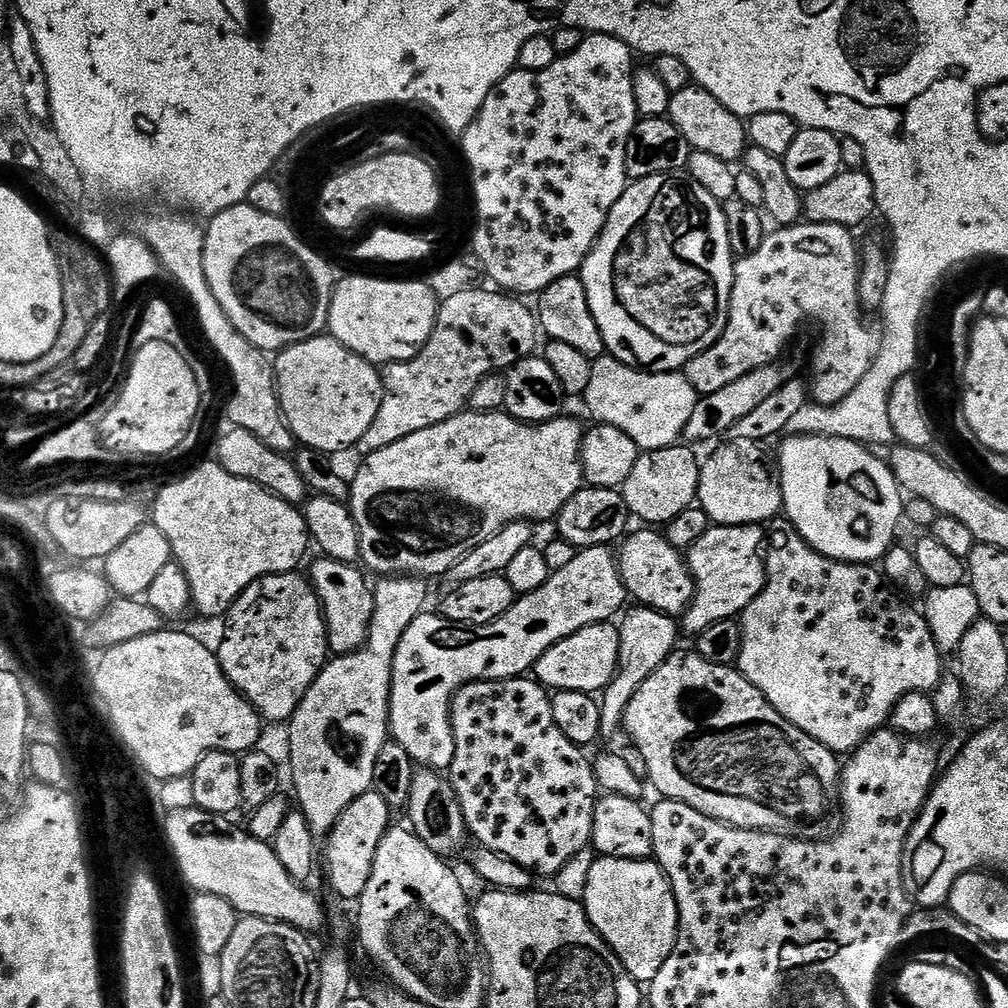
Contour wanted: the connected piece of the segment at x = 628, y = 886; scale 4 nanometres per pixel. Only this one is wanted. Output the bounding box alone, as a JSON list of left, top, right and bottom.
[582,856,678,986]

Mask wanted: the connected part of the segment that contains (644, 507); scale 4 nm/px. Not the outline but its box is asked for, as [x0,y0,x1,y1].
[622,442,702,526]

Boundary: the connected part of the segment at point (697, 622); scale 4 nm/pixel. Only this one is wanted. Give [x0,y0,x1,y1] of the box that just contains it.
[682,525,768,638]

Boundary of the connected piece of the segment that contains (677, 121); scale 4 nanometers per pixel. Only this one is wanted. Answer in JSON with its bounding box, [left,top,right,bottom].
[667,86,750,165]

